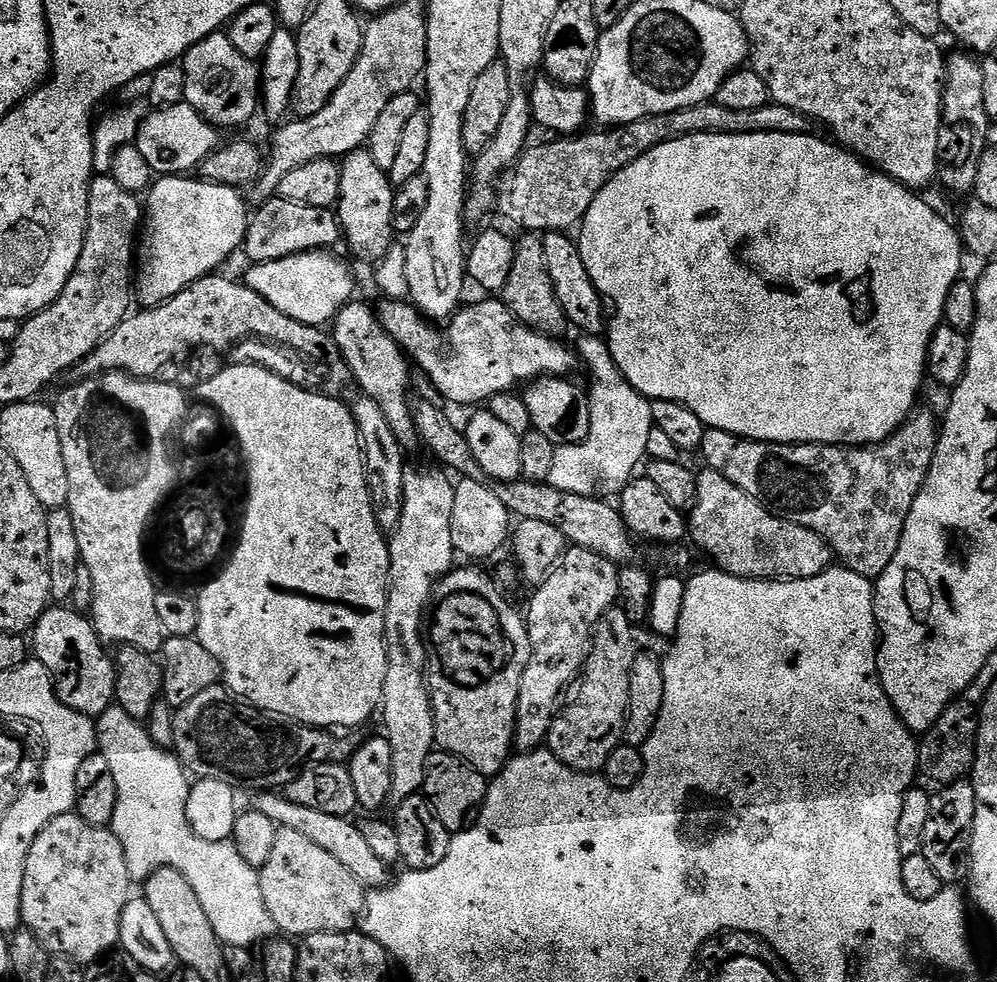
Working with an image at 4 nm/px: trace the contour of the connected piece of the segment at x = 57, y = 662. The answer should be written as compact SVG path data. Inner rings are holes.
M71 606L48 607L30 633L30 648L35 659L48 668L56 697L67 708L89 718L98 718L106 709L113 707L116 666L87 615Z

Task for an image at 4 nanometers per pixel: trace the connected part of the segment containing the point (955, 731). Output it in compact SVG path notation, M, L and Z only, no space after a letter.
M957 698L940 715L938 722L923 733L918 744L918 784L930 794L965 779L976 763L976 739L980 733L980 712L969 700Z

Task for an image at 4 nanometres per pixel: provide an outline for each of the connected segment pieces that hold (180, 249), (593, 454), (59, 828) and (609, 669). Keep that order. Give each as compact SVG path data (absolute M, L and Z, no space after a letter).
M187 102L179 104L178 106L170 106L169 108L157 108L149 111L145 116L143 122L140 123L140 129L136 135L134 141L136 148L142 150L142 155L146 157L146 162L150 162L153 173L159 174L160 172L164 177L157 177L149 188L146 194L146 200L144 202L144 212L142 218L142 225L140 231L140 237L137 245L136 255L136 269L134 272L134 298L135 301L143 308L156 308L160 304L164 304L170 297L178 295L184 288L188 288L194 281L200 280L202 277L215 273L228 257L230 257L235 251L238 252L243 247L245 234L248 230L248 222L250 219L250 208L247 208L243 196L237 189L232 187L226 187L224 184L210 183L203 178L182 178L176 176L179 172L188 172L191 170L199 169L200 165L204 163L204 160L210 153L216 151L221 147L222 139L220 140L221 133L213 126L208 124L206 118L202 118L202 114L198 114L198 110L194 110Z
M604 336L579 337L580 341L574 344L581 365L588 367L588 409L590 410L590 430L588 436L580 444L561 444L554 454L554 466L550 470L550 478L547 483L553 484L558 490L577 492L583 496L597 495L605 488L612 494L619 494L629 480L637 475L636 467L645 463L648 451L646 442L650 438L650 430L654 427L652 423L652 401L643 396L630 382L626 382L624 375L618 370L614 358L608 349L608 341Z
M75 811L67 812L46 825L42 834L34 838L30 854L26 854L26 874L22 886L23 927L34 933L49 953L56 955L57 952L68 959L65 961L76 966L91 966L119 945L122 910L128 905L128 887L133 887L133 884L126 870L122 842L118 842L111 827L90 826L90 822L77 816Z
M623 607L606 610L598 618L592 632L588 657L578 677L580 689L572 696L568 705L552 719L546 741L547 751L552 752L563 764L575 772L599 773L606 766L606 758L624 739L624 719L628 717L630 702L630 666L638 651L636 632L630 617Z

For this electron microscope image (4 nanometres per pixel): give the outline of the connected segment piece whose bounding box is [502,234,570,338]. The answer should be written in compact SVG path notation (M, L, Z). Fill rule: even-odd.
M524 234L516 240L514 266L510 266L510 278L502 293L502 302L522 321L527 328L532 328L544 336L563 337L570 325L558 298L554 294L554 282L546 270L546 257L542 250L542 239L536 234Z

